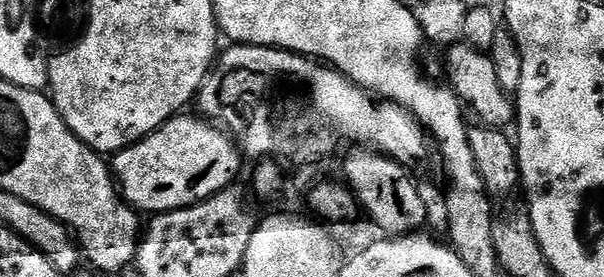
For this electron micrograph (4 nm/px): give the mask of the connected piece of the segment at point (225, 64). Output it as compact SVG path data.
M276 47L227 48L198 90L196 107L207 120L229 132L243 156L302 167L336 154L345 143L354 143L350 145L378 151L414 169L430 151L432 155L426 128L410 112L392 102L379 101L333 67Z

